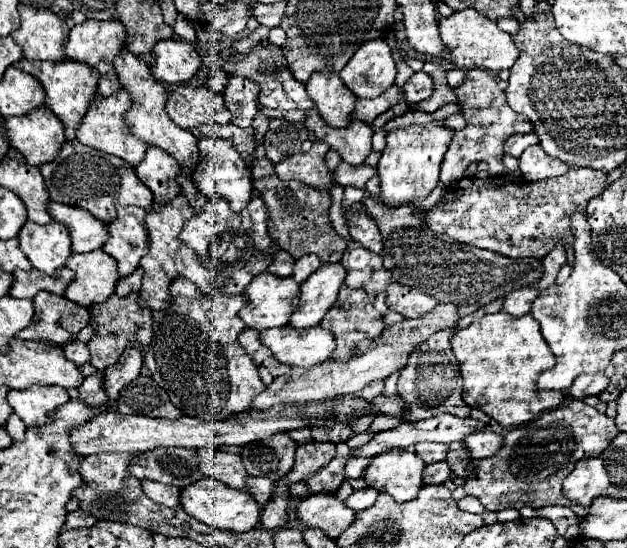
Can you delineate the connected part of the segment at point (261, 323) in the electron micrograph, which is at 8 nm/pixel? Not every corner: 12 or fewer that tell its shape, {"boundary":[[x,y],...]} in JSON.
{"boundary":[[260,272],[244,290],[248,328],[286,326],[298,304],[294,278]]}

